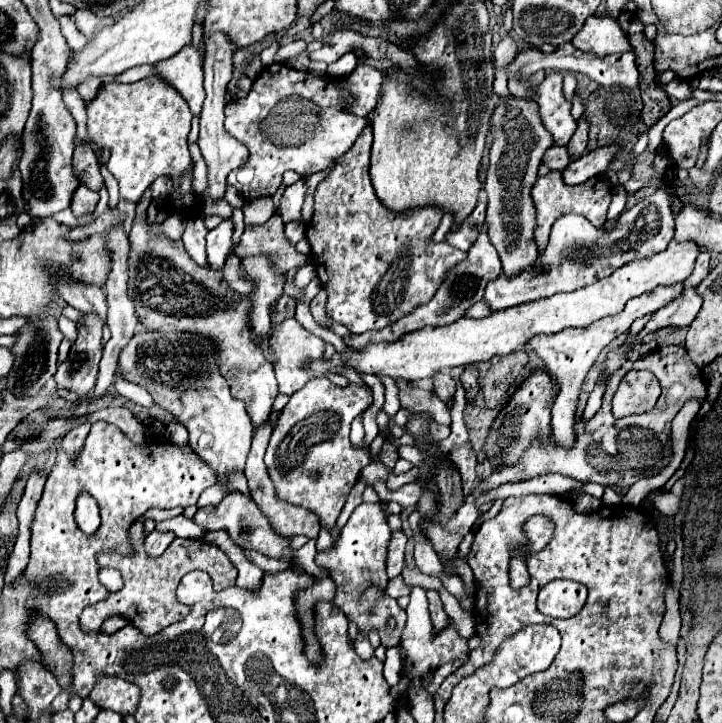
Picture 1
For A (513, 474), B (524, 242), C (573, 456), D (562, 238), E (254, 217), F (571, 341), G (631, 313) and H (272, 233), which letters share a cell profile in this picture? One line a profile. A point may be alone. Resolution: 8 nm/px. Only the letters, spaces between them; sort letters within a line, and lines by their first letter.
A C
B
D
E
F G
H

